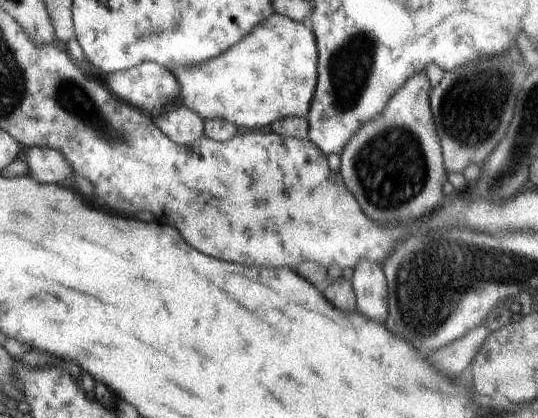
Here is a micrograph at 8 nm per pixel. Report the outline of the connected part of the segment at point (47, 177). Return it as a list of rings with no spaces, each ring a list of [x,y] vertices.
[[[49,147],[22,149],[21,157],[30,170],[29,175],[40,183],[60,183],[74,173],[62,153]]]

